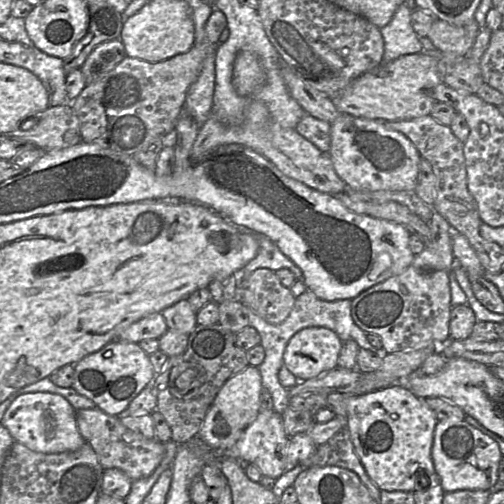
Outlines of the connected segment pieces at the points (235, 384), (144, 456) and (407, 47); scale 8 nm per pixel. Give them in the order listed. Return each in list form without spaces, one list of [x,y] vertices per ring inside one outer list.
[[[248,365],[243,371],[229,378],[207,411],[196,438],[214,451],[229,450],[258,416],[262,388],[262,376],[259,368],[255,366]]]
[[[98,407],[76,410],[76,421],[79,432],[96,452],[104,470],[120,469],[134,481],[151,475],[164,458],[164,443],[133,432],[121,423],[119,417],[109,415]]]
[[[402,3],[391,21],[380,28],[384,41],[381,64],[388,64],[401,56],[422,51],[419,37],[411,25],[411,12],[407,4]]]

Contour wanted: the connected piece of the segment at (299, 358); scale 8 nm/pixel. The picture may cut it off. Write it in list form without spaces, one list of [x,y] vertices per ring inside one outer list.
[[[326,327],[304,328],[289,340],[283,364],[298,382],[317,378],[338,367],[342,343],[338,335]]]

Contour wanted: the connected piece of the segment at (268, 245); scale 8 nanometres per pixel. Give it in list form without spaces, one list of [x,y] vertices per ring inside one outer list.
[[[259,237],[259,249],[257,255],[246,266],[236,273],[238,278],[238,289],[241,283],[255,270],[267,268],[272,271],[286,268],[290,270],[296,280],[303,280],[303,273],[288,257],[286,257],[279,248],[267,237]]]

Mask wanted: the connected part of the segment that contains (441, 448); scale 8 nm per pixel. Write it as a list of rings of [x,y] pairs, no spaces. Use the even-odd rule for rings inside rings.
[[[449,418],[437,423],[431,455],[445,493],[490,490],[498,482],[499,463],[503,456],[497,442],[464,420]]]

